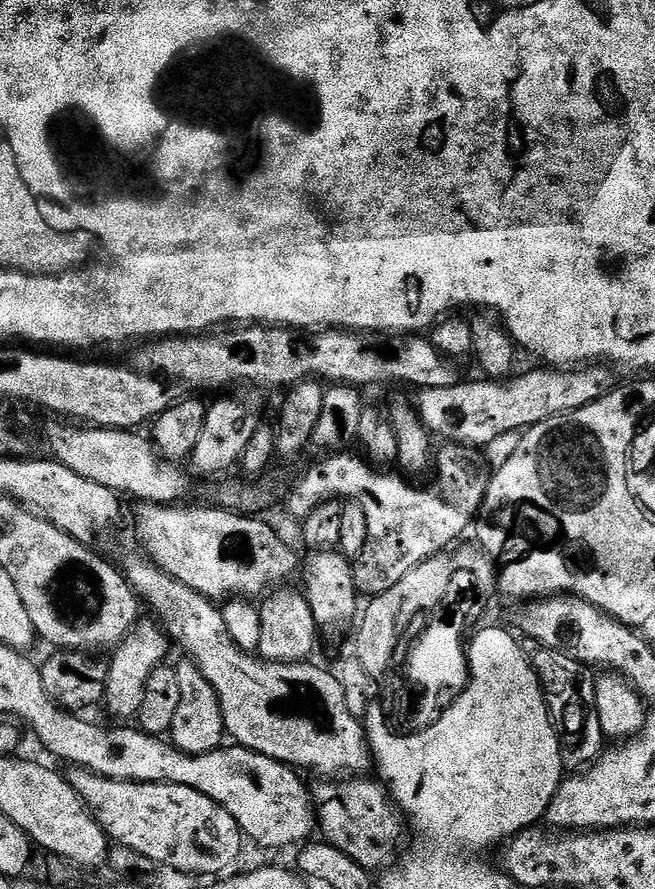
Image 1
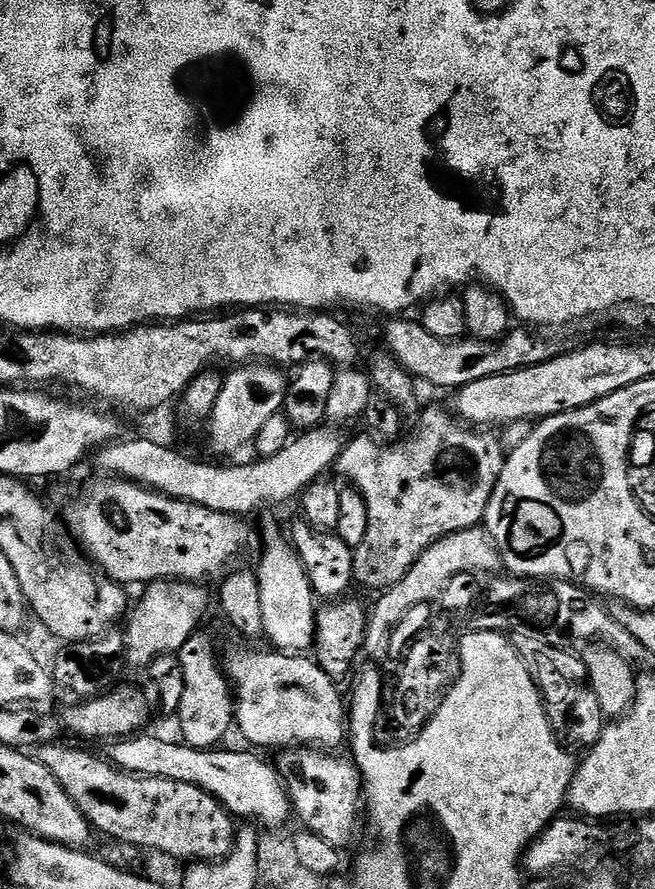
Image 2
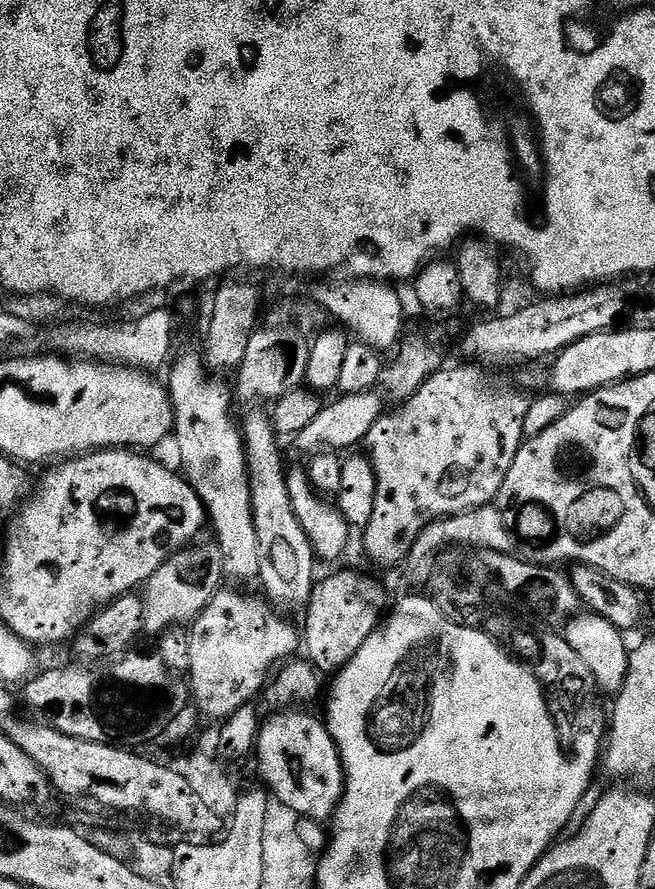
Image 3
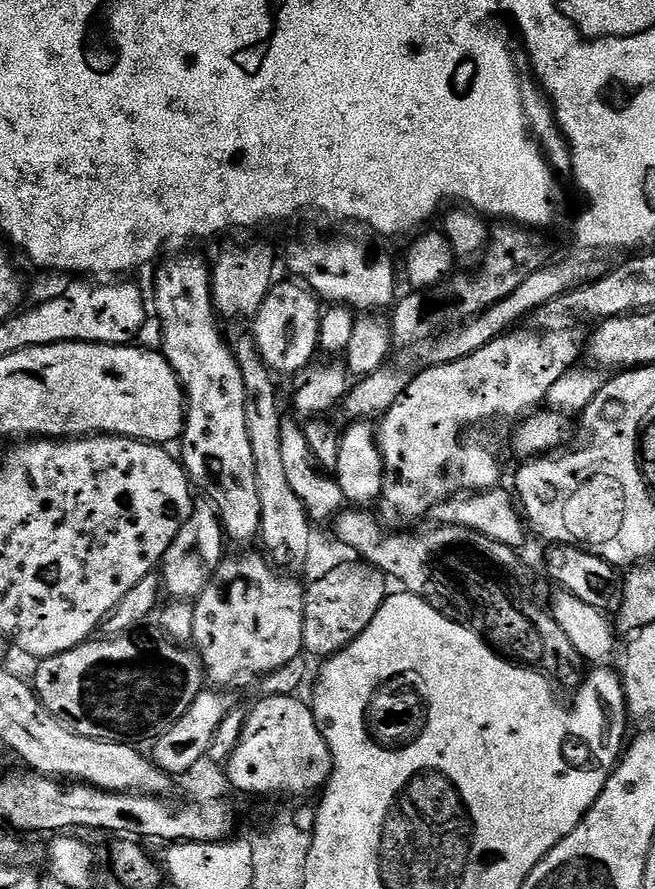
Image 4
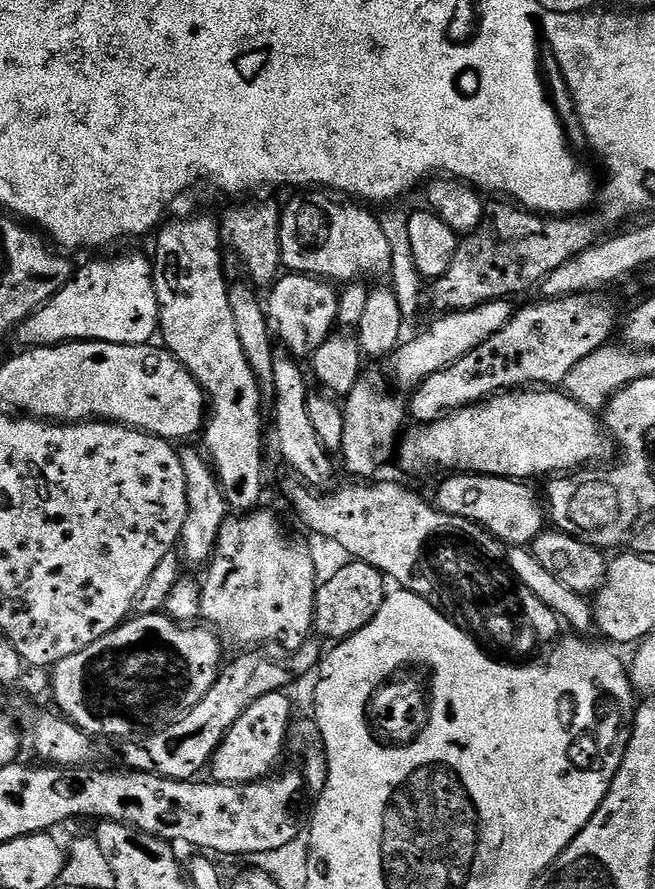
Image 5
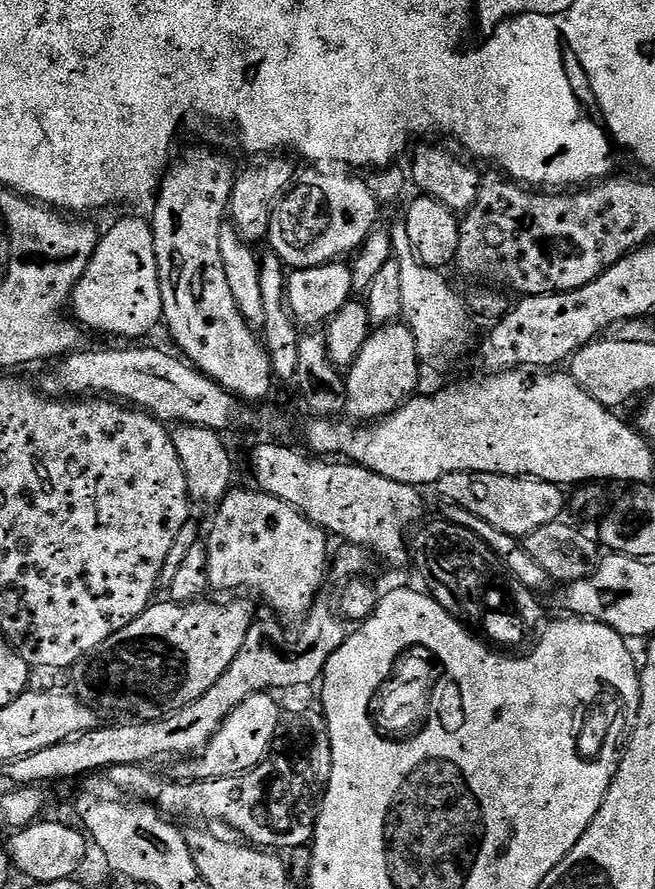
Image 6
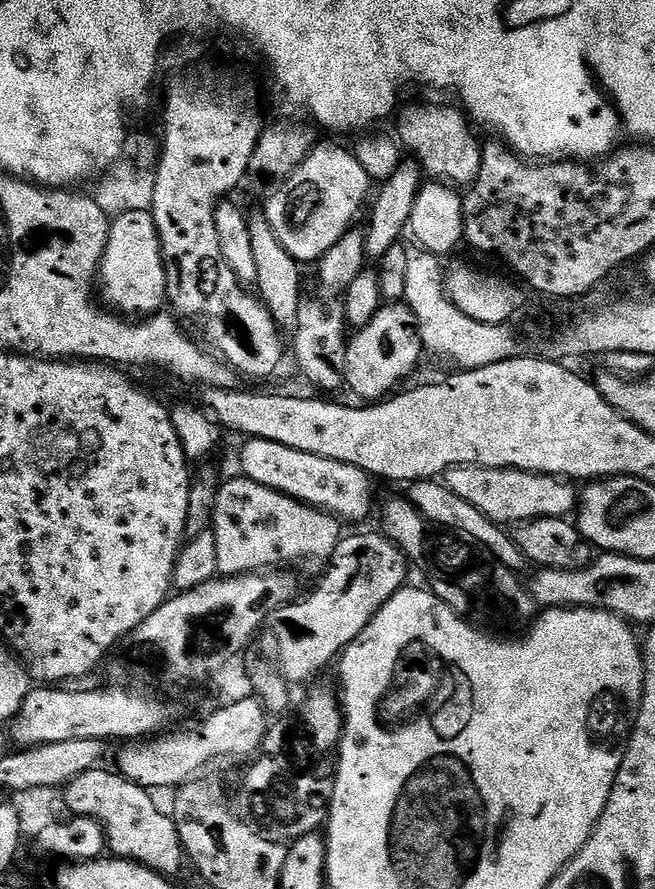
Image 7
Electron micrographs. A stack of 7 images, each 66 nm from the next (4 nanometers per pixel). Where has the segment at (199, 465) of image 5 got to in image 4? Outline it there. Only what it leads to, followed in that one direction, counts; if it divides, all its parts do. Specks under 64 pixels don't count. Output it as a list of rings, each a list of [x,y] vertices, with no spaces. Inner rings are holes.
[[[207,498],[197,499],[192,506],[192,517],[184,523],[182,530],[178,530],[174,542],[170,542],[164,555],[163,591],[180,602],[195,601],[215,578],[220,563],[226,559],[224,544],[226,545],[224,525],[220,522],[220,513],[215,504]]]

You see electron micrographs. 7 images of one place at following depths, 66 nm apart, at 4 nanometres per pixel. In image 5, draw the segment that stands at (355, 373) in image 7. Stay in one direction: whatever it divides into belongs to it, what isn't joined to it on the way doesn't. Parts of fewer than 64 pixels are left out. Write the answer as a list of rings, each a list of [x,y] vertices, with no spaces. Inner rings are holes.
[[[361,375],[354,387],[348,391],[343,401],[345,416],[345,429],[342,433],[340,452],[344,456],[344,464],[348,467],[349,477],[372,478],[375,472],[387,462],[393,459],[394,445],[401,435],[400,427],[410,416],[410,408],[404,400],[391,387],[384,385],[380,376]]]

